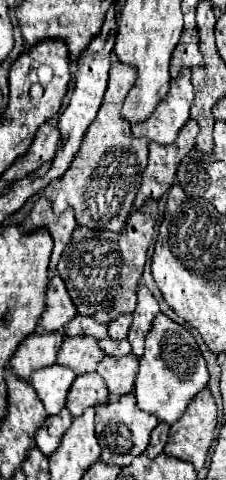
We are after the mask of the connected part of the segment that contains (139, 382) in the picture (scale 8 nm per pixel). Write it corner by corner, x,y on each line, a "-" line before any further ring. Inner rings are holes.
158,314
146,336
144,354
140,356
140,368
136,374
134,394
138,408
154,414
158,420
174,424
180,418
196,392
208,384
206,362
198,350
198,344
188,328
170,320
166,314

